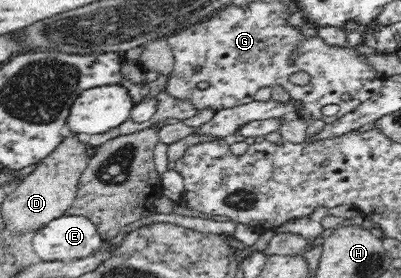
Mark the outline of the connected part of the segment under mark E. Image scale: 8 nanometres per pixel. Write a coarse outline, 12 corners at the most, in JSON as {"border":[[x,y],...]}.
{"border":[[65,214],[35,231],[41,261],[93,255],[102,241],[87,217]]}

